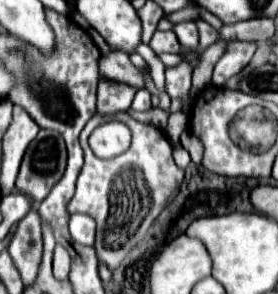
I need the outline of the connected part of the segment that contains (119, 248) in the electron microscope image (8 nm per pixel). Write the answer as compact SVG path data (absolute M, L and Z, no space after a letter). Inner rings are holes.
M118 112L118 116L98 116L94 114L80 134L80 144L84 150L84 166L76 182L76 194L68 202L68 212L88 214L96 220L96 254L102 264L114 272L120 262L134 250L150 230L158 214L176 198L180 184L184 180L184 170L176 166L172 158L172 146L162 130L150 124L134 120L128 112ZM106 122L124 122L132 132L130 148L116 158L96 158L90 150L88 136L94 128Z

